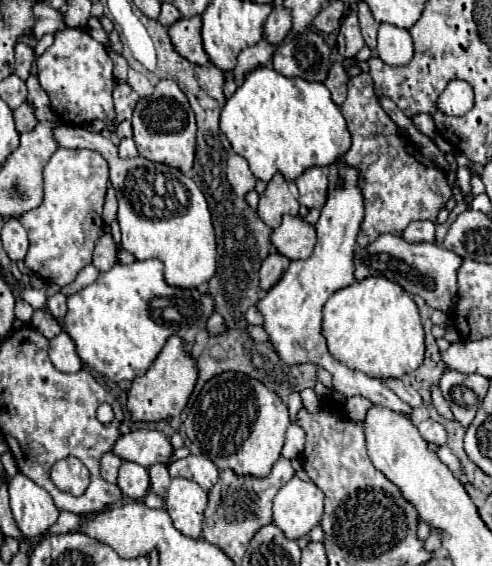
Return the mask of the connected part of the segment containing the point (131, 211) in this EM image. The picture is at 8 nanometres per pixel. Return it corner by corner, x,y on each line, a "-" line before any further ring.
57,127
55,141
61,147
93,149
109,163
111,185
115,187
119,203
117,221
121,229
121,249
129,251
137,261
163,261
163,275
171,287
197,289
215,275
217,251
211,213
201,189
191,177
183,175
179,169
147,161
145,157
121,159
107,137
81,127

